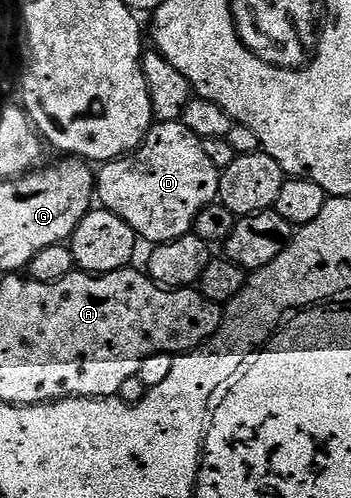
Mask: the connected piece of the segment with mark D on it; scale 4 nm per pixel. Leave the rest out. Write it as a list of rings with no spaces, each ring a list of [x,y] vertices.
[[[181,120],[155,121],[138,149],[122,158],[114,158],[97,171],[96,198],[101,209],[111,210],[116,216],[120,216],[120,220],[128,223],[139,239],[146,241],[147,238],[150,244],[174,242],[191,233],[196,216],[219,201],[219,177],[216,164],[212,164],[212,160],[208,160],[208,155],[204,153],[202,139],[196,137]]]

